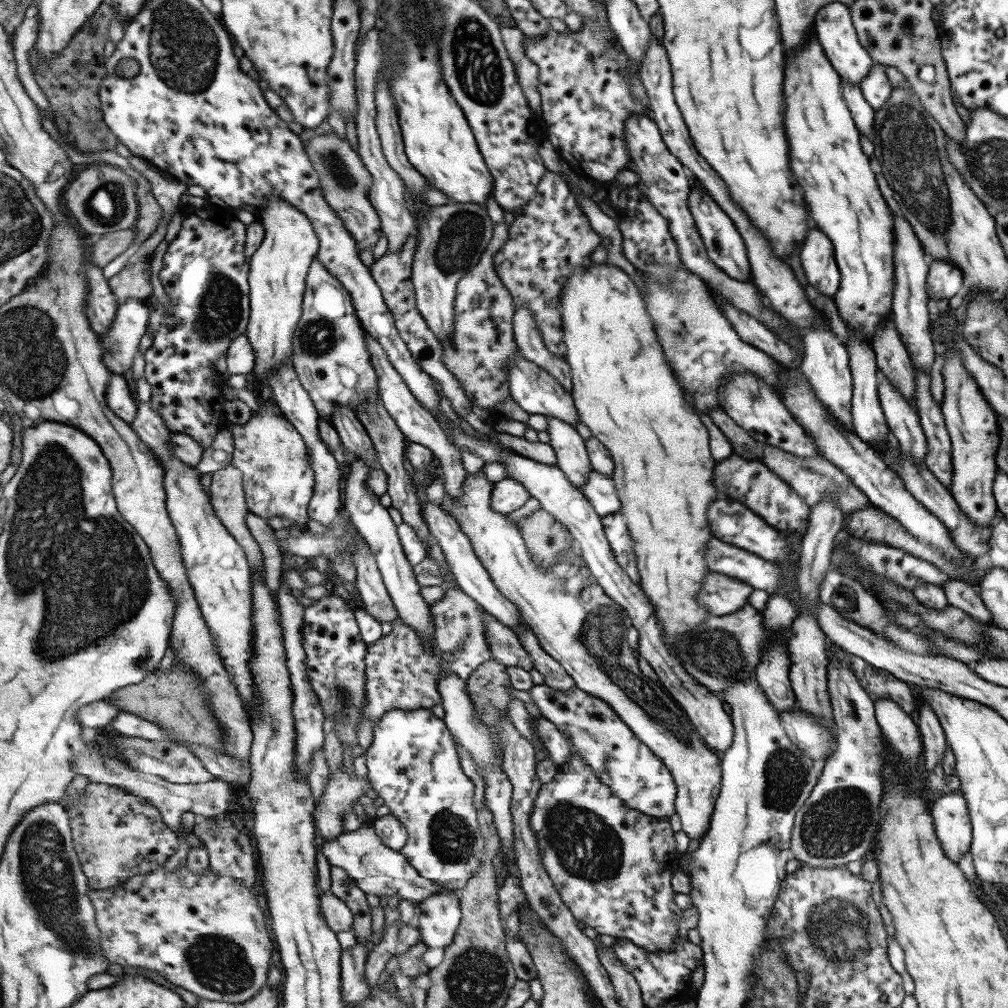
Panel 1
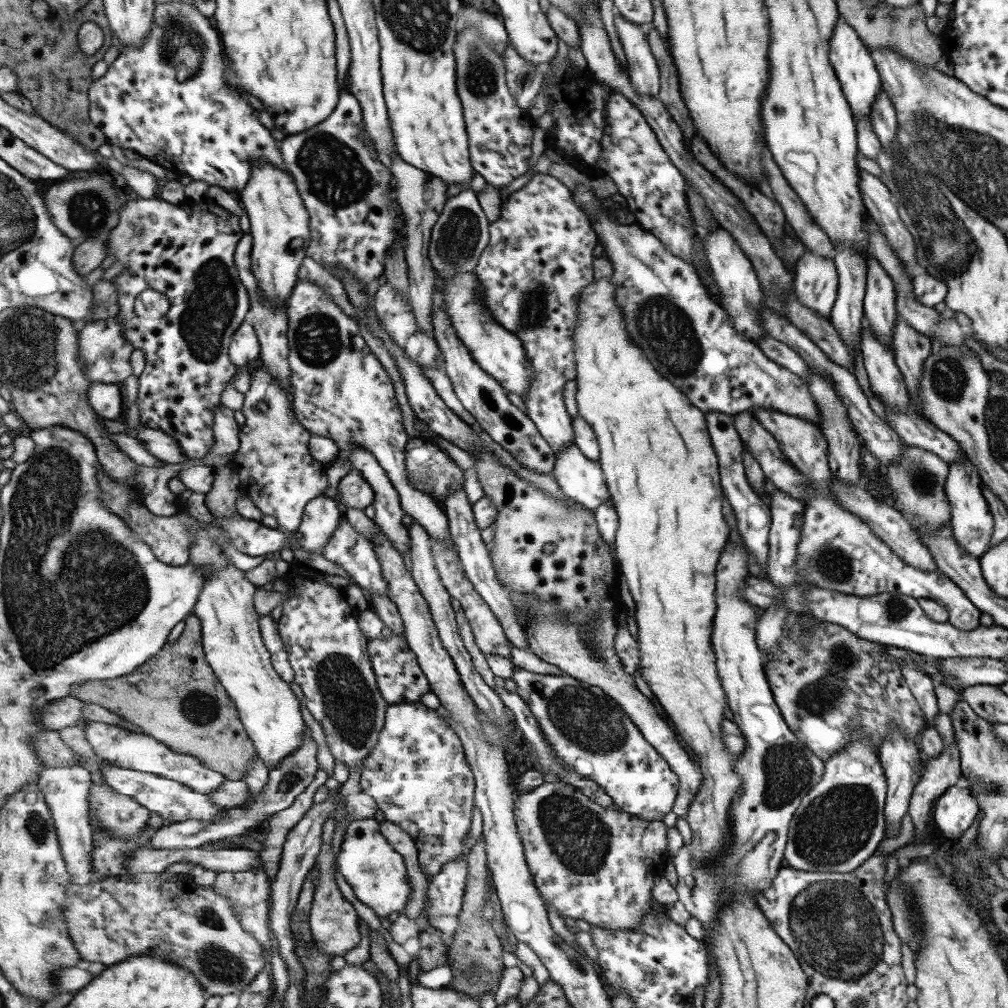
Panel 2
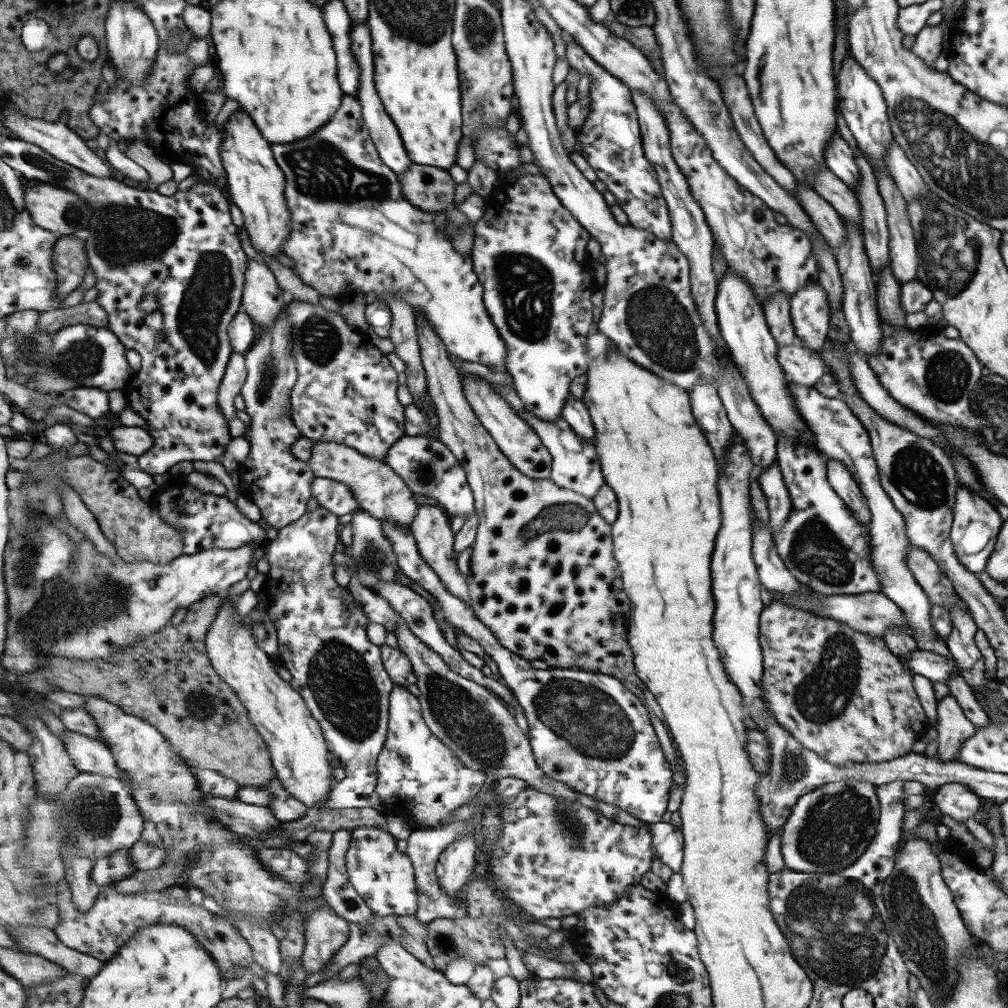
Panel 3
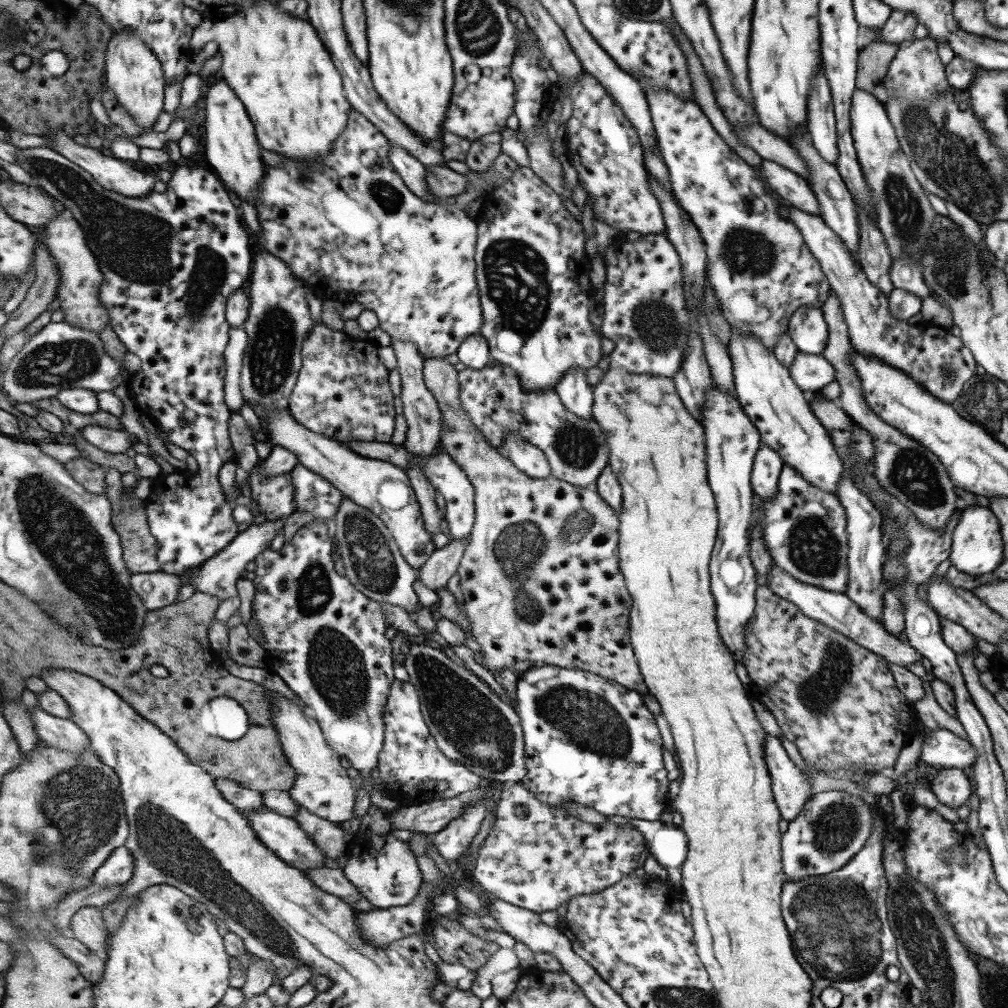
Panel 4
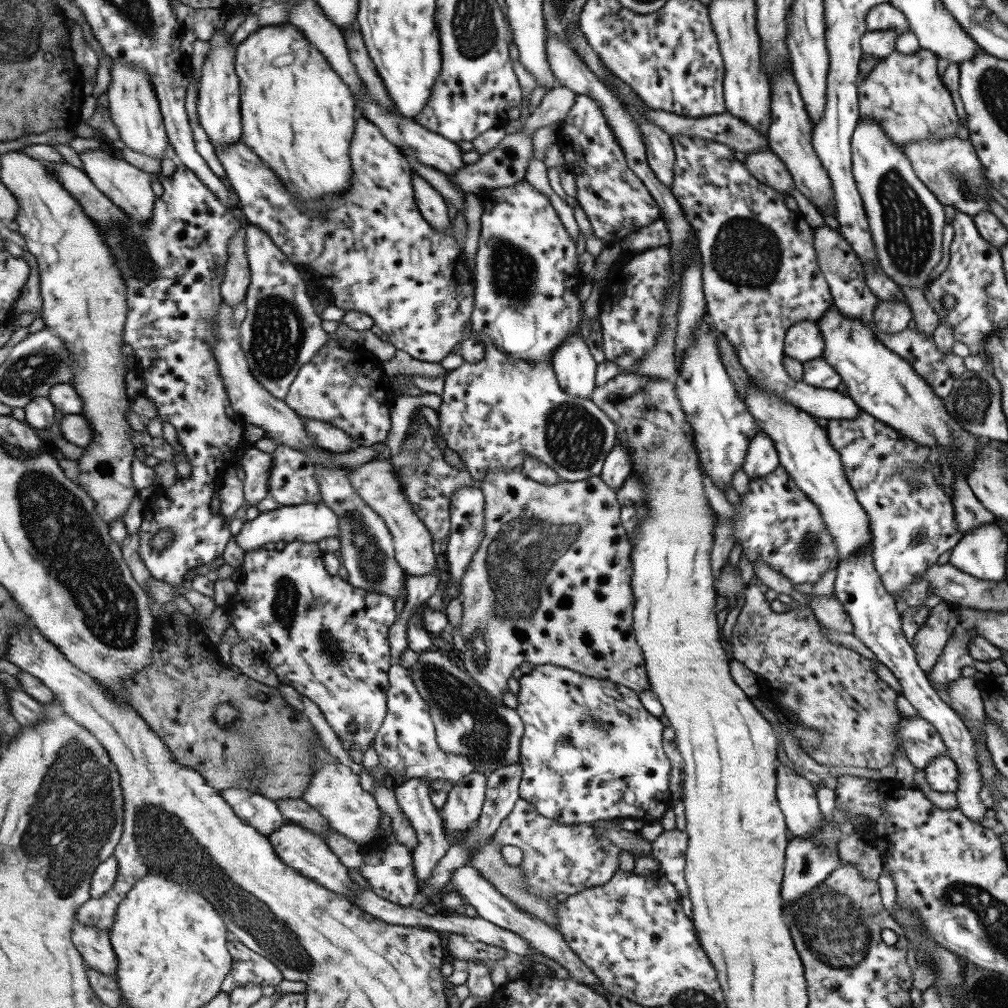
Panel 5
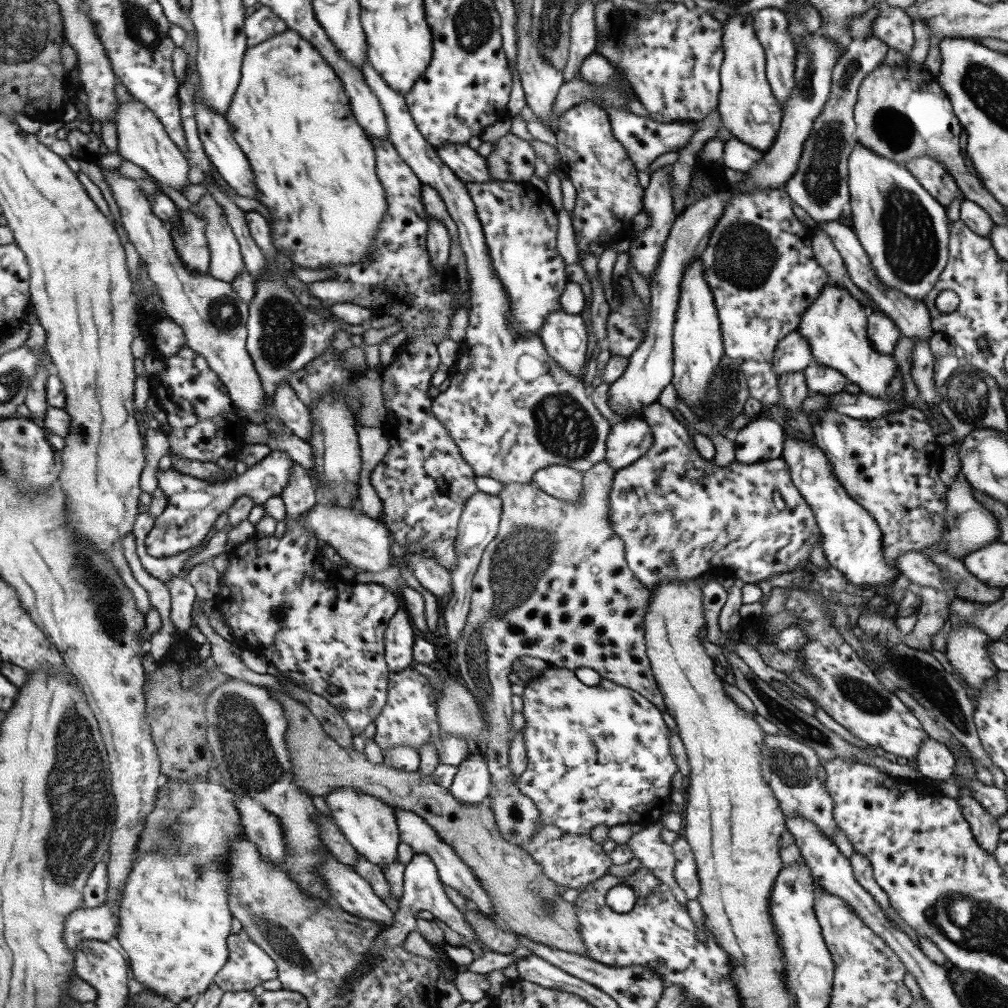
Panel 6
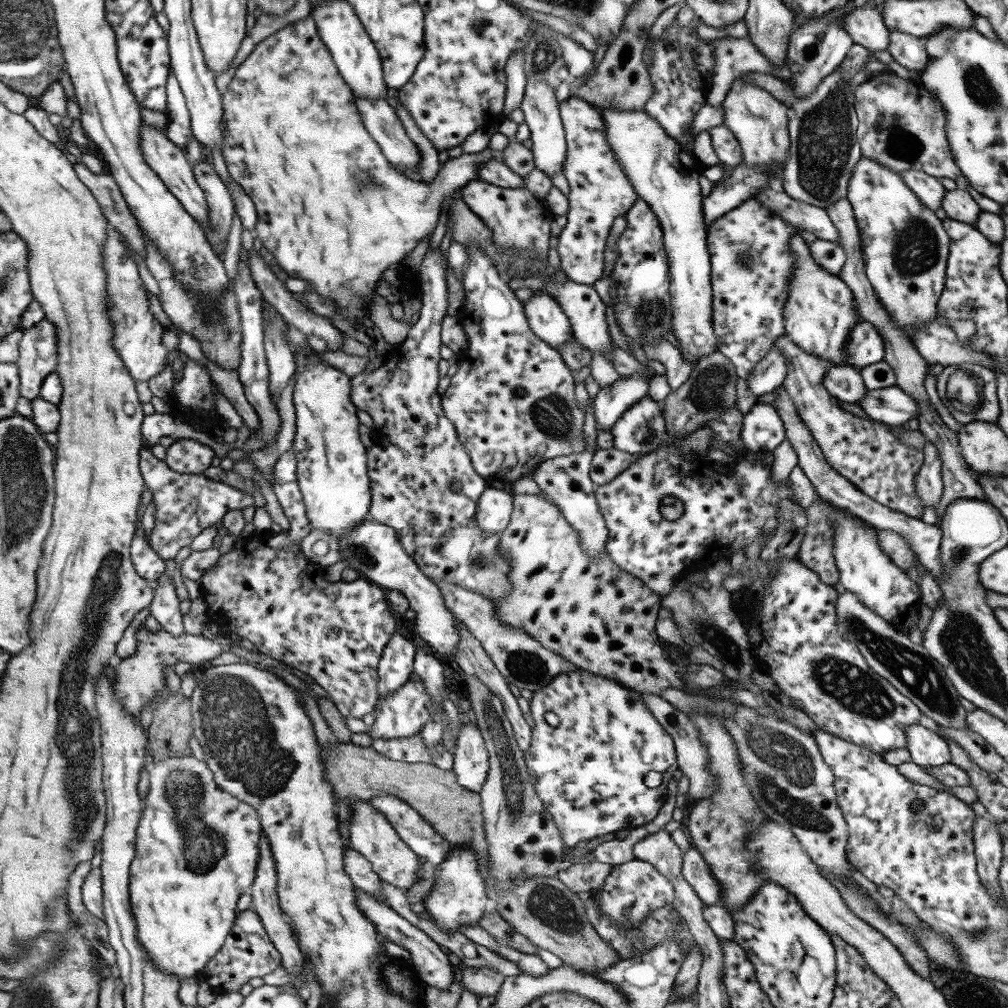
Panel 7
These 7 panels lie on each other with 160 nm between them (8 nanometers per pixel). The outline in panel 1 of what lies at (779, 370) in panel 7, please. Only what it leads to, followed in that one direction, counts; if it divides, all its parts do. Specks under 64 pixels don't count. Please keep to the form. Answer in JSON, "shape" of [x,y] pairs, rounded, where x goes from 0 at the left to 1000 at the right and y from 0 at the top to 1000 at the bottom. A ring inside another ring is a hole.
{"shape":[[[805,225],[796,240],[793,258],[807,292],[826,296],[831,289],[833,272],[826,254],[823,238],[809,225]]]}

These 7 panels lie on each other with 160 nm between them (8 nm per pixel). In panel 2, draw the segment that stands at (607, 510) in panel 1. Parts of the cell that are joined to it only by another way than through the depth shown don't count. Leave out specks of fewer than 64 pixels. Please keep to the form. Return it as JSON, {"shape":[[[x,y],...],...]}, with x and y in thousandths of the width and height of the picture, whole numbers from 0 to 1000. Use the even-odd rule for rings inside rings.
{"shape":[[[568,440],[550,454],[547,471],[561,493],[587,508],[594,500],[606,500],[593,458],[579,454]]]}

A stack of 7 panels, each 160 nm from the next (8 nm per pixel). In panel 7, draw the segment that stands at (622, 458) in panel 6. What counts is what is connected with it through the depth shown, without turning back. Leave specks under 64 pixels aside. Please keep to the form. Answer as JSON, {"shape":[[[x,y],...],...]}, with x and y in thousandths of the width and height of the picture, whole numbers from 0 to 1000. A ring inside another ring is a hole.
{"shape":[[[644,393],[638,394],[616,411],[604,427],[610,446],[638,452],[655,442],[661,428],[652,401]]]}

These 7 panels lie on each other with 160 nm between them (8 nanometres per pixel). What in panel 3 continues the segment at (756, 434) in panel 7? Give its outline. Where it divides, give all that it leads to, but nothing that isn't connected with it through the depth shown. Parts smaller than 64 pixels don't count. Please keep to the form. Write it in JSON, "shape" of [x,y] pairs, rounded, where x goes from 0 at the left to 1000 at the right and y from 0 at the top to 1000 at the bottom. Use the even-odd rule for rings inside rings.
{"shape":[[[771,460],[755,466],[750,477],[759,493],[763,513],[762,524],[767,530],[781,516],[785,505],[785,495],[783,495]]]}

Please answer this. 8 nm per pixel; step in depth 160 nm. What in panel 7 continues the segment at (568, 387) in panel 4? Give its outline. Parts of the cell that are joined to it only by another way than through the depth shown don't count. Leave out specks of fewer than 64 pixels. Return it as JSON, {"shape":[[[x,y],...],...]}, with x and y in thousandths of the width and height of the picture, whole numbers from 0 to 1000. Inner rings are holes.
{"shape":[[[528,291],[525,297],[518,303],[524,324],[529,328],[529,331],[534,333],[541,341],[553,347],[563,338],[569,337],[563,314],[546,293]]]}

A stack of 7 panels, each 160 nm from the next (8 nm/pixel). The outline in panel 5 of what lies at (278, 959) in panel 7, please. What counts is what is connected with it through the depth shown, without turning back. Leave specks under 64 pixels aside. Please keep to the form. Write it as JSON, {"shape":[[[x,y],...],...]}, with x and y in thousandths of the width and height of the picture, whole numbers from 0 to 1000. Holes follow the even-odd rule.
{"shape":[[[236,933],[228,935],[228,946],[232,950],[232,961],[223,970],[220,982],[229,984],[239,978],[252,975],[261,978],[275,978],[281,969],[279,962],[264,948],[251,944]]]}

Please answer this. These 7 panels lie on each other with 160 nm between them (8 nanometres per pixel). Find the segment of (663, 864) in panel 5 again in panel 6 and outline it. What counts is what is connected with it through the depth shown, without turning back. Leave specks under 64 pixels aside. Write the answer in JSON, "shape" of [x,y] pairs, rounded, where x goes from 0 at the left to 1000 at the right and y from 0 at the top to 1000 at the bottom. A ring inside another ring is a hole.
{"shape":[[[673,828],[666,840],[670,850],[670,859],[667,863],[668,871],[674,881],[681,885],[684,892],[689,892],[693,885],[693,873],[690,868],[690,857],[685,839],[680,832]]]}

